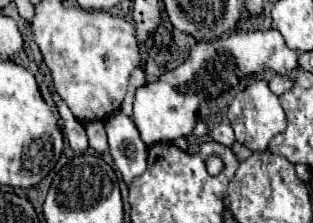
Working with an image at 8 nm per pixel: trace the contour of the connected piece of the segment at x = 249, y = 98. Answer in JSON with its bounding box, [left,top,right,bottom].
[228,79,286,151]

